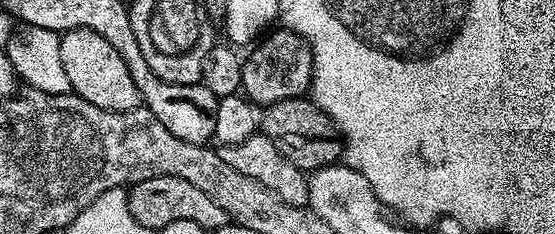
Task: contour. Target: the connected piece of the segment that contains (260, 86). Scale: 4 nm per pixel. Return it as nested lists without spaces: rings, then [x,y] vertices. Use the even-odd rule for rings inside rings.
[[[287,28],[271,31],[263,37],[250,51],[250,56],[246,56],[242,65],[242,87],[243,93],[251,103],[258,106],[274,104],[276,101],[299,99],[310,89],[311,74],[314,69],[314,59],[311,56],[310,44],[302,36],[295,34]]]

